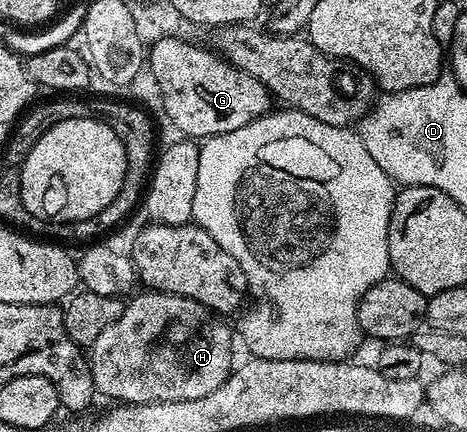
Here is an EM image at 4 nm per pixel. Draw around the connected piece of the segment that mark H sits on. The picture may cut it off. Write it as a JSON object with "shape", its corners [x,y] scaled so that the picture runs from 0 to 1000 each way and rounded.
{"shape":[[[323,671],[302,674],[302,685],[285,683],[272,697],[261,718],[261,727],[253,736],[253,745],[236,745],[236,755],[227,755],[227,764],[218,764],[218,773],[210,773],[210,782],[197,794],[193,808],[193,840],[197,845],[197,882],[206,896],[208,910],[218,919],[233,917],[240,931],[263,931],[268,935],[319,935],[321,931],[398,931],[407,921],[441,921],[441,912],[467,903],[467,894],[475,894],[475,884],[484,884],[490,861],[501,850],[497,836],[497,778],[501,787],[501,769],[478,750],[473,734],[465,725],[450,720],[441,708],[433,708],[433,699],[409,694],[396,685],[381,681],[364,681],[362,676],[328,676]]]}

